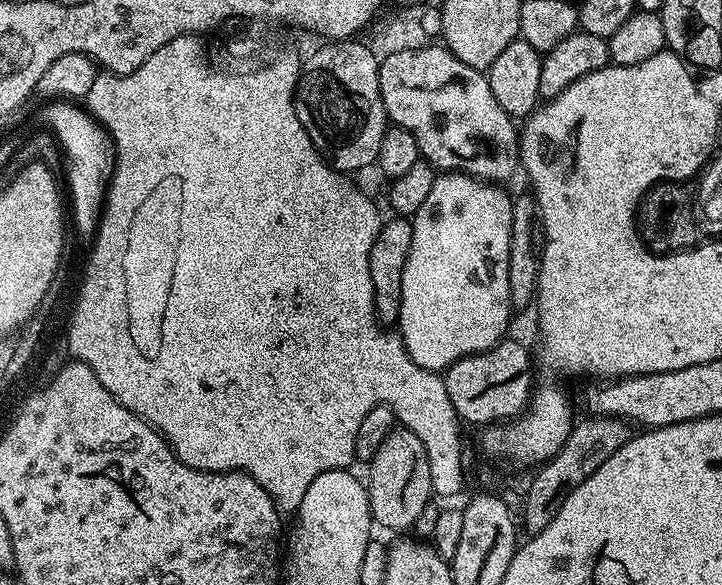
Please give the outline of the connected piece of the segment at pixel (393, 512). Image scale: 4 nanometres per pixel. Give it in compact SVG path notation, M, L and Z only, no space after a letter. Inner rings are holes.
M397 426L391 434L378 446L378 454L367 461L368 476L366 487L368 501L372 511L372 519L384 528L408 528L428 508L428 499L433 499L432 471L426 454L426 446L422 446L422 438L409 428Z

